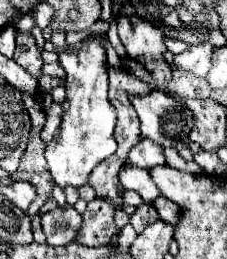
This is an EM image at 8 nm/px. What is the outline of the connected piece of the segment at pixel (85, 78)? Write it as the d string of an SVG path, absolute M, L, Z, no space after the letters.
M90 35L78 53L60 53L60 65L66 69L66 101L62 103L64 115L58 135L46 147L44 157L54 183L62 189L68 185L76 189L86 185L90 171L116 151L116 111L108 101L106 53L100 39L106 39L106 35Z

